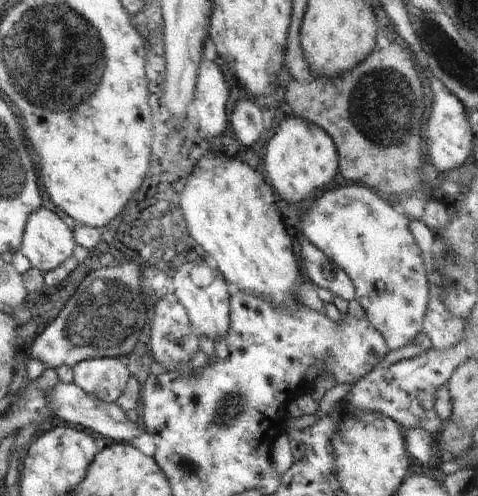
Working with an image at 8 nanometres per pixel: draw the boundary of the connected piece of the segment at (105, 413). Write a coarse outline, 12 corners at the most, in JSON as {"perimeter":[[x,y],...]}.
{"perimeter":[[58,382],[52,414],[153,458],[152,437],[116,403]]}

